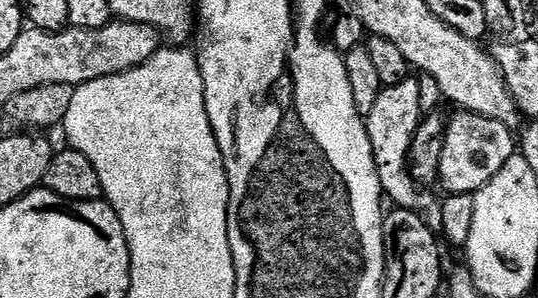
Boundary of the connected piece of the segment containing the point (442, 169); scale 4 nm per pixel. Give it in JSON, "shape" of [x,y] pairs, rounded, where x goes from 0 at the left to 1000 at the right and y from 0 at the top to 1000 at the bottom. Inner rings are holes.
{"shape":[[[857,369],[833,399],[827,430],[823,537],[816,537],[816,624],[827,651],[881,654],[916,601],[942,537],[950,537],[955,510],[957,450],[948,426],[928,416],[928,403]]]}

